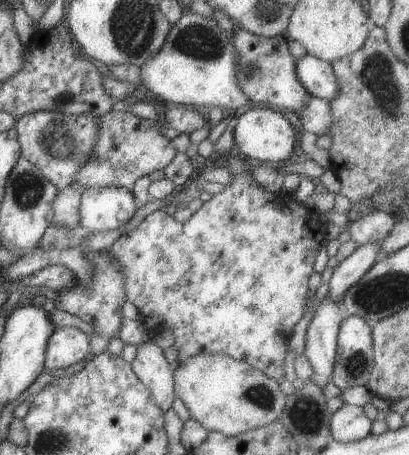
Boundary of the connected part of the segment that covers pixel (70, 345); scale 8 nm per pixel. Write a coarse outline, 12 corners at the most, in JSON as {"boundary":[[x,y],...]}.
{"boundary":[[55,327],[43,365],[71,371],[89,352],[89,336]]}

